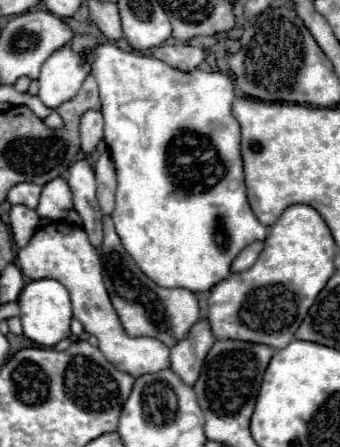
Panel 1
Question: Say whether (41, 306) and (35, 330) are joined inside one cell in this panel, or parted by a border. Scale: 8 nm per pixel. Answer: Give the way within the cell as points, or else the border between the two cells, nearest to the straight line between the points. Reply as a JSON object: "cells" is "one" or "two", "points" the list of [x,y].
{"cells":"one","points":[[39,332]]}

